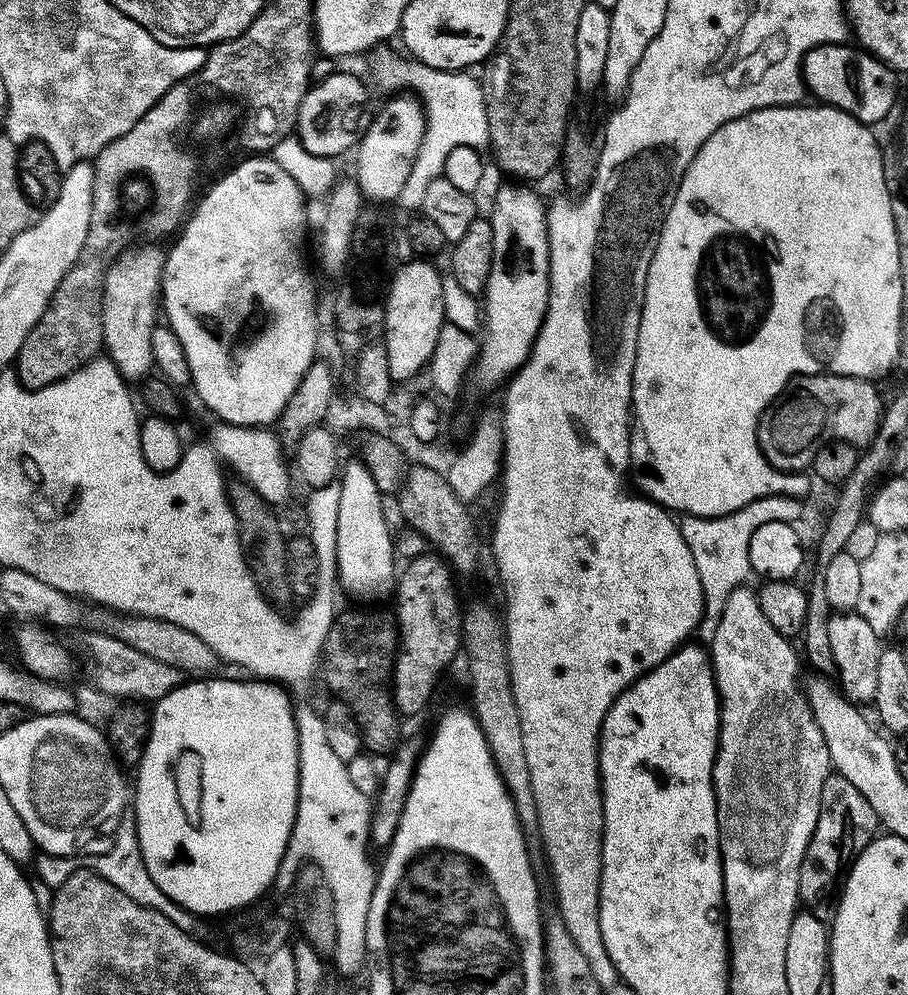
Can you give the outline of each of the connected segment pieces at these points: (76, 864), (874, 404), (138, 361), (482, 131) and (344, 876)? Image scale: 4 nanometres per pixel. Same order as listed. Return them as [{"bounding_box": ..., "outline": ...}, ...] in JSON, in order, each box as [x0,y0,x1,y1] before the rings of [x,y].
[{"bounding_box":[35,805,198,933],"outline":[[[133,805],[124,808],[122,818],[119,819],[119,825],[116,827],[115,834],[112,839],[110,850],[102,855],[84,856],[79,859],[75,856],[49,856],[42,854],[35,861],[36,870],[41,882],[48,886],[50,890],[60,888],[61,884],[70,878],[71,874],[77,872],[78,868],[89,868],[92,872],[98,873],[100,877],[106,878],[108,882],[117,886],[118,890],[132,898],[139,905],[146,906],[168,918],[174,926],[178,926],[183,932],[193,933],[198,923],[195,913],[186,911],[180,904],[174,903],[168,895],[163,894],[158,889],[157,884],[151,878],[149,870],[146,868],[145,860],[141,856],[140,843],[137,838],[137,816],[136,809]]]},{"bounding_box":[756,374,882,474],"outline":[[[821,374],[795,377],[792,383],[776,397],[775,402],[760,415],[760,424],[756,427],[756,433],[762,454],[781,472],[792,474],[795,473],[795,468],[807,469],[820,447],[832,440],[841,440],[857,446],[871,444],[880,428],[882,415],[880,392],[872,384],[875,383],[863,376]]]},{"bounding_box":[102,246,166,382],"outline":[[[144,246],[152,248],[144,248],[141,250],[137,256],[129,255],[127,258],[121,259],[119,262],[112,265],[106,273],[104,279],[104,286],[102,289],[102,315],[104,318],[104,348],[106,349],[107,355],[110,357],[113,364],[116,365],[116,369],[120,371],[120,377],[125,380],[125,382],[133,382],[132,380],[140,380],[139,382],[144,382],[153,375],[154,365],[156,359],[152,353],[152,336],[156,332],[158,327],[158,321],[156,321],[156,312],[158,316],[158,301],[162,296],[162,277],[164,275],[164,264],[166,261],[165,249],[160,249],[160,246]]]},{"bounding_box":[380,58,488,154],"outline":[[[411,58],[403,59],[382,61],[380,76],[384,80],[401,80],[408,87],[405,89],[415,90],[422,97],[427,120],[427,151],[443,154],[456,146],[483,149],[488,144],[488,119],[481,81],[467,71],[439,72]]]},{"bounding_box":[280,708,378,977],"outline":[[[312,708],[295,709],[296,714],[296,745],[298,746],[298,794],[296,795],[296,821],[292,823],[292,836],[288,839],[288,849],[280,860],[280,872],[295,874],[305,862],[317,864],[326,874],[326,882],[330,882],[330,894],[334,894],[334,926],[338,926],[336,948],[331,959],[336,960],[335,969],[341,977],[361,975],[368,955],[366,942],[366,922],[370,914],[370,898],[376,889],[378,875],[377,865],[372,865],[368,857],[370,845],[370,818],[372,817],[373,801],[359,792],[347,774],[347,763],[337,758],[326,738],[324,717]]]}]

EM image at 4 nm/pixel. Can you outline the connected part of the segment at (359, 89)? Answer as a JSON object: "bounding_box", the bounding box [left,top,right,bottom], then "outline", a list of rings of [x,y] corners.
{"bounding_box":[295,70,370,158],"outline":[[[337,70],[332,76],[309,87],[298,110],[295,135],[310,154],[339,158],[343,152],[351,153],[359,145],[370,123],[367,108],[367,86],[358,77]]]}

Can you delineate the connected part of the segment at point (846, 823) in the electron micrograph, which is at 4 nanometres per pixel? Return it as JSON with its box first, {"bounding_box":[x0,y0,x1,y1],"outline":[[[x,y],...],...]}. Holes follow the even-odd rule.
{"bounding_box":[798,774,878,922],"outline":[[[829,774],[822,782],[822,798],[818,822],[808,843],[798,874],[800,904],[825,922],[836,917],[840,896],[848,881],[848,869],[878,832],[878,821],[870,802],[858,794],[858,789],[839,774]],[[877,828],[877,829],[876,829]]]}

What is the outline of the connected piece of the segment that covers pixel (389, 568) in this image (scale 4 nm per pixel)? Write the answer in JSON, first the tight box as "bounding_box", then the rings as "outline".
{"bounding_box":[336,458,397,600],"outline":[[[356,458],[343,465],[340,472],[342,493],[336,526],[337,581],[342,590],[362,600],[378,600],[393,593],[397,581],[393,533],[386,524],[383,495],[370,470]]]}

